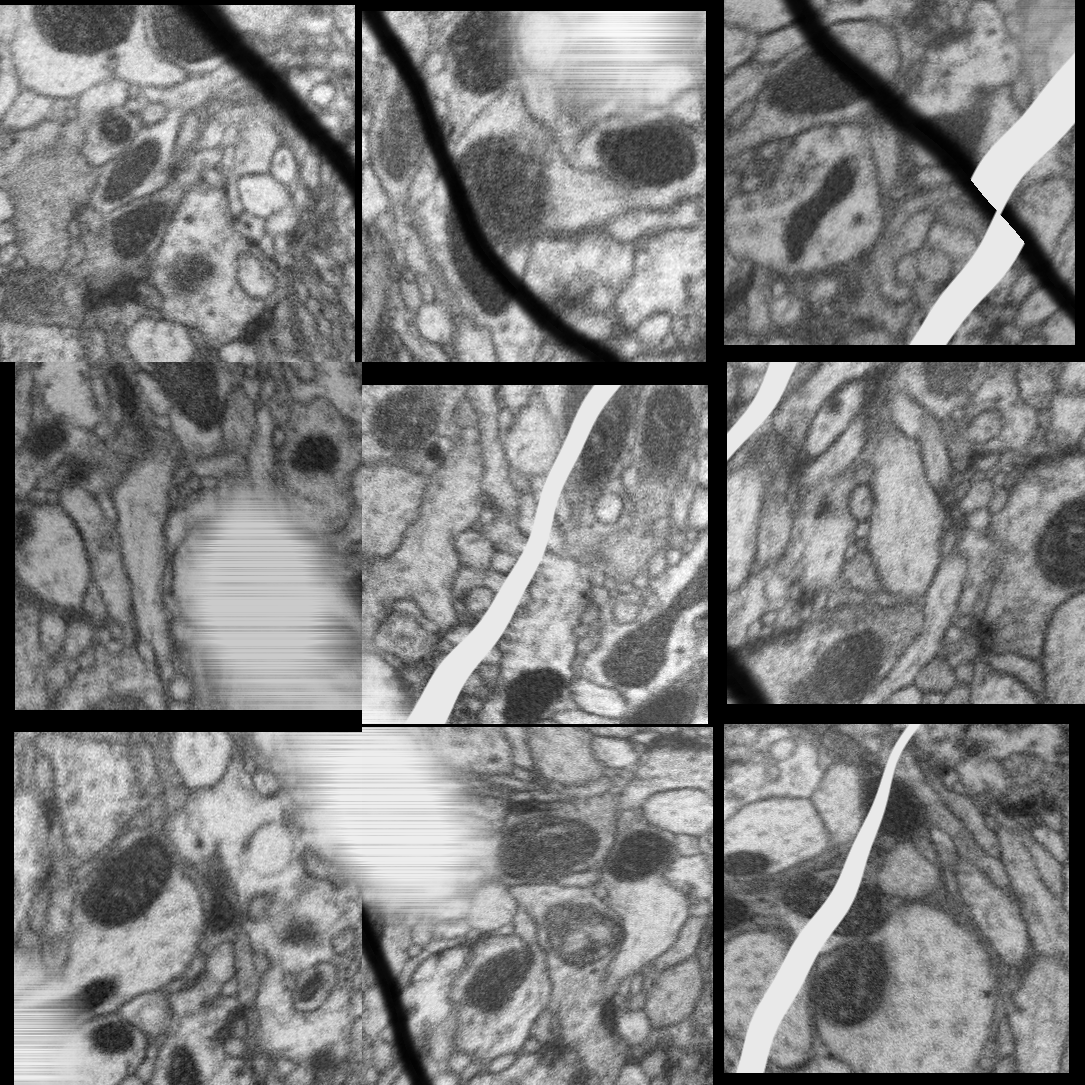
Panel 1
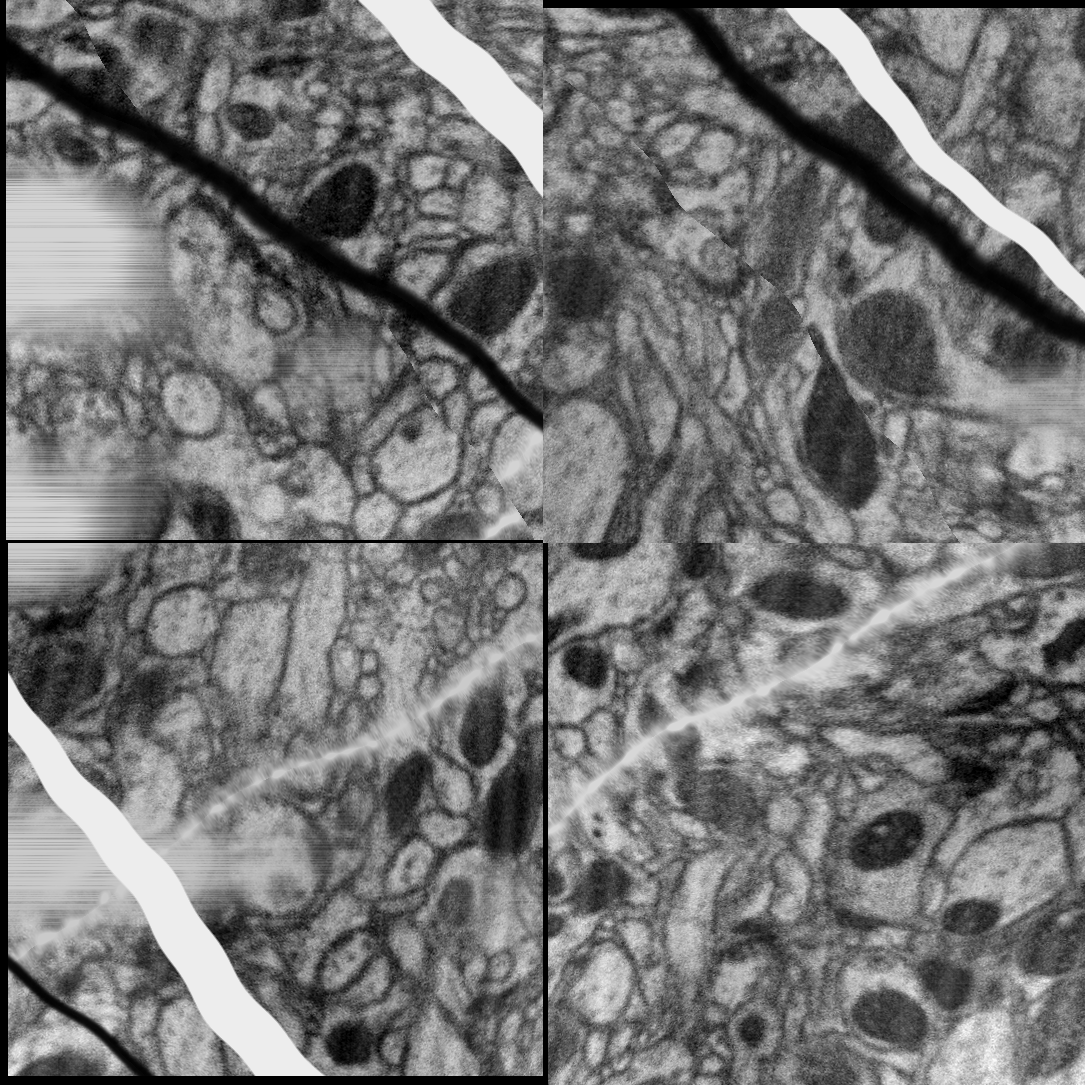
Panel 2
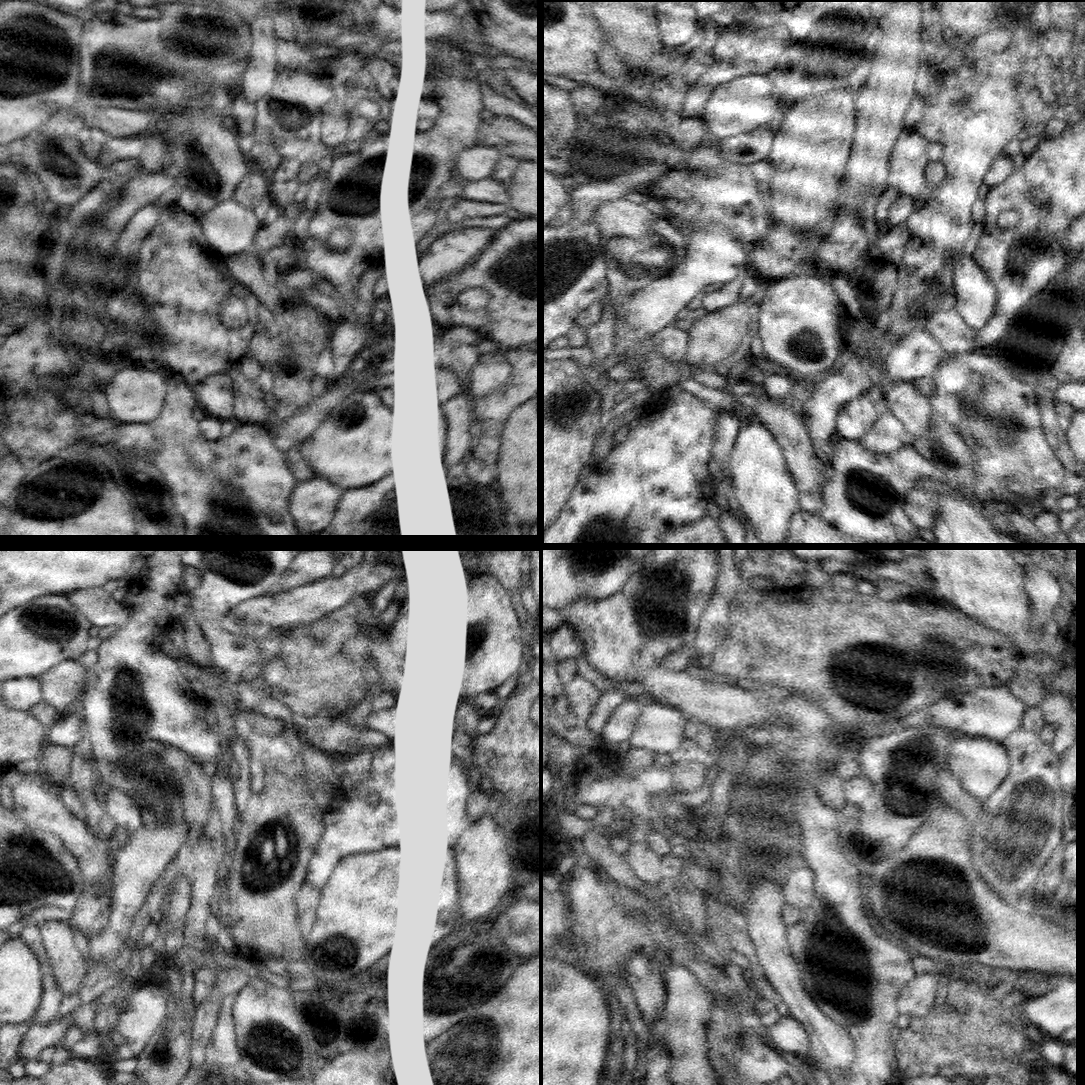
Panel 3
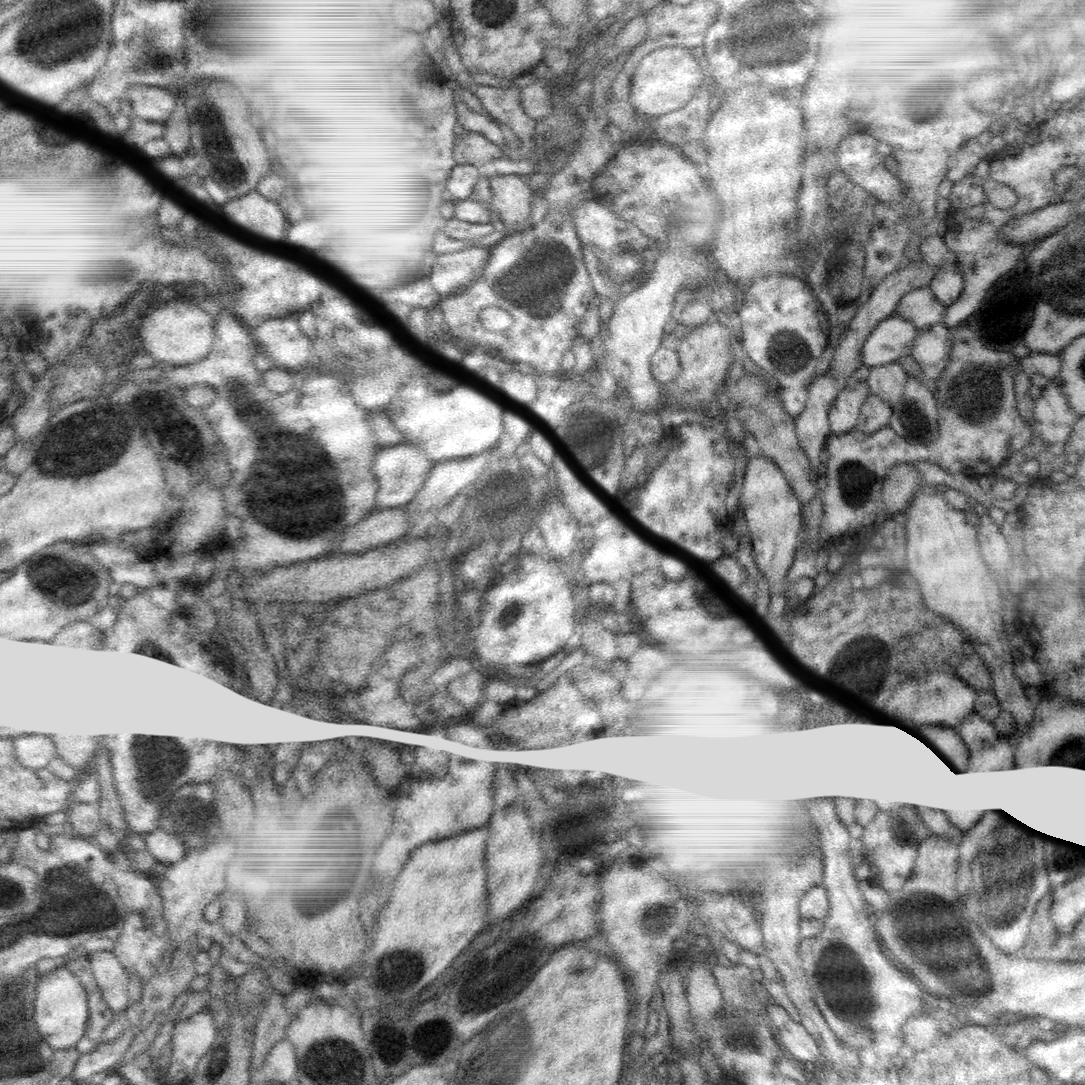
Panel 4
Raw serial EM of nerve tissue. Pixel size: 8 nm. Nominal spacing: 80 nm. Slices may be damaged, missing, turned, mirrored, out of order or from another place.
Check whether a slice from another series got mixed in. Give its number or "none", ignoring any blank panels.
none

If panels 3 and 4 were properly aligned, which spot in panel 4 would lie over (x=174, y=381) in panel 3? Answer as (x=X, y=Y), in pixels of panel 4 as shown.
(x=229, y=324)

